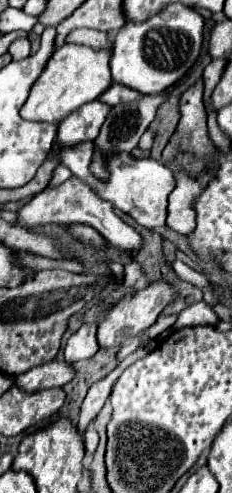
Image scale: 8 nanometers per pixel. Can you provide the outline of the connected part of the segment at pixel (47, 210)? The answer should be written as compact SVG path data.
M69 177L67 181L63 181L57 187L47 187L45 191L41 191L39 195L35 195L21 211L19 211L19 225L33 229L39 225L47 225L47 223L87 223L93 225L95 231L99 231L107 243L121 247L121 249L139 249L141 247L141 237L135 229L131 229L127 223L123 223L109 201L103 201L89 183L85 183L83 179L77 177Z

